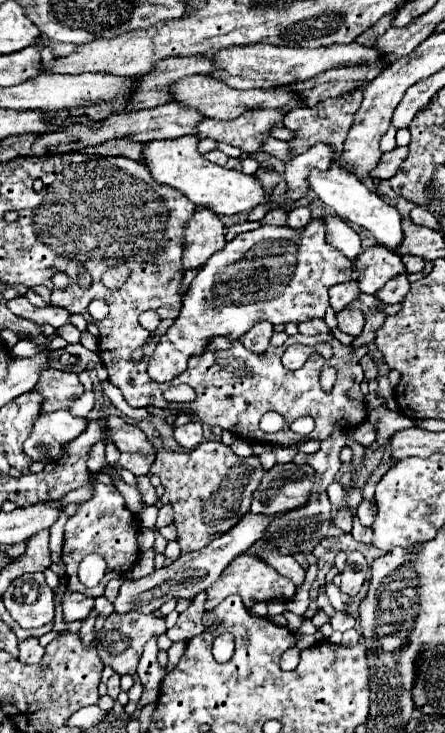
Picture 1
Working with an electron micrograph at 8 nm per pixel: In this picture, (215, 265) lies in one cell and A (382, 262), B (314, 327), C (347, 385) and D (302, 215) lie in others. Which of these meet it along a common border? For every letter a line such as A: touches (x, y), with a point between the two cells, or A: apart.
A: touches (353, 269)
B: touches (310, 319)
C: touches (206, 348)
D: touches (299, 229)

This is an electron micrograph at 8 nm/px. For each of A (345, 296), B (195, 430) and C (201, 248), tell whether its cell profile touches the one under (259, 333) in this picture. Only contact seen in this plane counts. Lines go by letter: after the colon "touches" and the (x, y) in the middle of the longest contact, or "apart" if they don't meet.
A: apart
B: apart
C: apart

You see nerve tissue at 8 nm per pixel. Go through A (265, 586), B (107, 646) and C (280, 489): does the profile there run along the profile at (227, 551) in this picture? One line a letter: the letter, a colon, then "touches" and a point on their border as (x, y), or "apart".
A: touches (224, 569)
B: touches (131, 611)
C: touches (262, 513)

